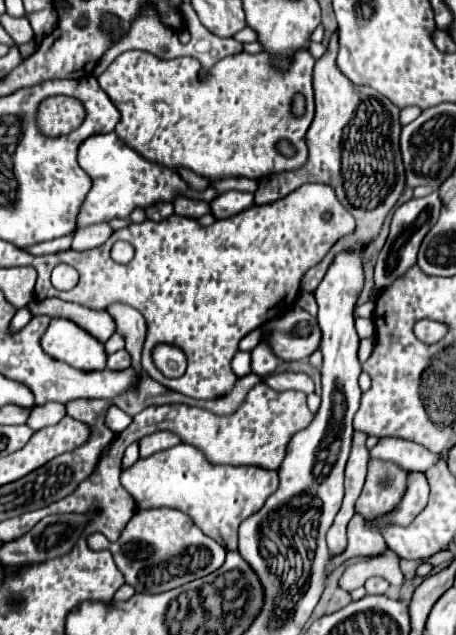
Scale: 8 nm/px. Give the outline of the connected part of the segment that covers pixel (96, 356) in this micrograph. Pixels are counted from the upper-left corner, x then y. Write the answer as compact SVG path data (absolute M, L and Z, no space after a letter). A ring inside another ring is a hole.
M53 318L41 338L42 349L55 360L91 372L107 368L105 346L73 320Z

